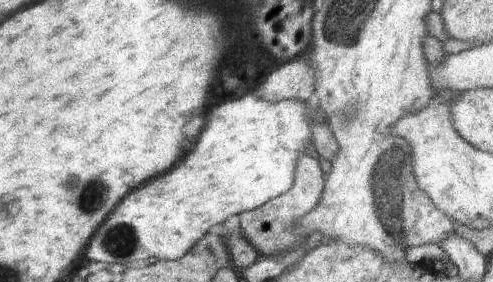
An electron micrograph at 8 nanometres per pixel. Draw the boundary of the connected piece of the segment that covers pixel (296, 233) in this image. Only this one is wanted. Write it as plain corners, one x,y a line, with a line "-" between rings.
305,154
298,160
293,186
285,194
238,216
240,230
246,241
258,252
259,259
273,254
281,258
282,255
301,245
302,241
308,240
313,232
300,229
298,223
317,206
324,191
324,175
319,161

